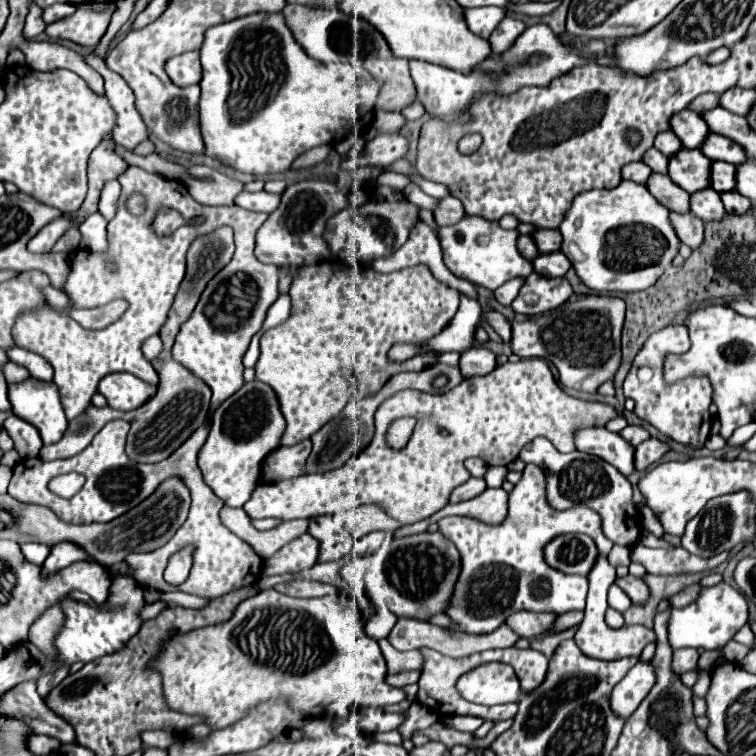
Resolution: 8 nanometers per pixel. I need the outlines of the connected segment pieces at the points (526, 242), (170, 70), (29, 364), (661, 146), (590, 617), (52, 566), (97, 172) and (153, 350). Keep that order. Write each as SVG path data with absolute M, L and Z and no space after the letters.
M519 236L517 238L517 250L521 252L521 256L525 256L527 260L533 260L539 252L537 252L537 246L533 242L531 236Z
M185 52L185 54L171 58L165 64L165 70L167 70L167 74L175 86L185 88L191 84L199 84L199 80L201 80L199 52Z
M17 346L12 347L7 352L7 356L9 356L9 360L13 360L13 362L25 366L25 368L29 368L31 376L35 376L39 380L45 380L45 382L51 382L53 380L53 368L49 368L49 364L41 356L31 354L27 350L21 350Z
M671 130L659 132L655 136L655 144L653 144L659 152L663 152L665 156L673 156L673 152L677 152L677 148L681 148L681 142L677 140L677 136L673 136Z
M599 552L591 572L589 572L589 589L585 606L585 618L575 634L575 644L581 648L581 652L589 658L597 658L597 660L619 660L625 656L639 656L641 650L651 644L657 642L657 636L653 630L643 628L643 626L625 626L621 630L613 630L605 624L604 615L607 604L607 595L609 586L615 582L615 568L609 564L607 556Z
M59 542L51 548L49 558L43 562L43 574L51 574L57 572L73 562L95 562L85 550L81 550L77 544L73 542Z
M103 140L93 154L89 156L87 162L87 178L89 178L89 192L87 198L81 206L81 210L67 214L67 216L75 216L77 218L77 226L93 212L97 212L97 200L101 194L101 188L107 180L119 178L119 174L123 174L127 170L127 162L123 158L119 158L111 148L113 148L113 140Z
M155 334L155 336L151 336L151 338L147 338L145 342L143 342L143 356L147 358L147 360L153 360L155 356L157 356L157 352L161 352L161 338Z

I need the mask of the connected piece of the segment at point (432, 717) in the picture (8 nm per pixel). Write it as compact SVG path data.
M413 702L405 714L407 714L407 720L399 726L399 732L403 738L411 738L411 734L415 730L429 728L431 724L435 724L439 720L437 712L433 712L429 706L423 706L419 702Z

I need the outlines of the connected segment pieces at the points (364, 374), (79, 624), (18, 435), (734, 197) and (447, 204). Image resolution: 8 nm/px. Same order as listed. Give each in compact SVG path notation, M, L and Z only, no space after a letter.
M327 259L321 261L321 264L295 268L289 296L291 316L283 324L267 330L261 336L259 356L265 358L265 384L273 386L273 390L277 392L283 416L287 420L287 430L281 438L281 446L291 446L311 438L311 434L315 434L323 424L335 418L341 412L341 408L349 404L349 400L377 392L399 370L421 370L429 364L435 364L437 360L433 352L415 356L401 364L389 362L387 352L397 342L427 342L429 338L439 334L447 322L451 322L459 308L459 292L435 280L429 268L423 264L381 274L373 268L351 267L341 261Z
M115 576L109 590L109 612L101 612L97 608L89 608L81 602L63 600L63 612L65 612L65 624L55 640L55 650L59 652L59 664L75 664L75 662L93 662L95 658L107 656L123 648L131 636L137 634L137 628L141 626L141 620L137 612L145 606L143 600L143 588L131 578L131 576Z
M11 414L11 416L5 418L3 428L11 436L11 440L15 444L15 450L21 454L21 458L37 458L39 456L39 450L41 450L43 442L41 442L41 436L39 436L35 426L21 420L19 416Z
M735 190L723 192L721 200L725 206L725 212L729 212L729 214L745 214L751 208L751 202L747 198L743 198L741 194L737 194Z
M445 196L437 202L433 216L435 216L437 226L445 226L445 224L453 224L453 222L461 220L461 216L465 216L465 212L461 210L461 202L457 198Z

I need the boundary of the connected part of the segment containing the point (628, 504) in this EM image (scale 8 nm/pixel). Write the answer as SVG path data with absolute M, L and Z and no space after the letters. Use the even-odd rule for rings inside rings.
M537 438L523 446L519 458L523 462L537 464L547 472L547 500L557 510L567 510L577 504L595 510L603 518L603 532L613 544L621 546L635 546L641 534L639 510L633 502L633 492L629 480L617 472L611 464L597 456L589 456L583 452L569 452L561 454L553 448L545 438Z

